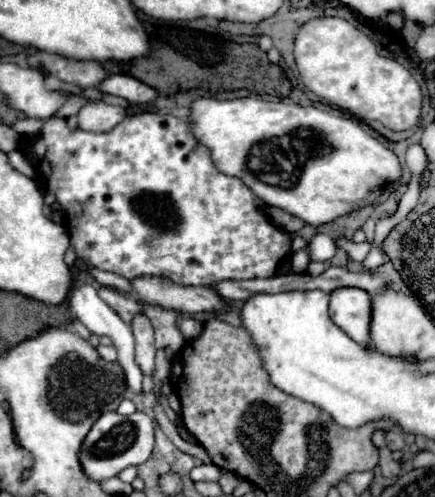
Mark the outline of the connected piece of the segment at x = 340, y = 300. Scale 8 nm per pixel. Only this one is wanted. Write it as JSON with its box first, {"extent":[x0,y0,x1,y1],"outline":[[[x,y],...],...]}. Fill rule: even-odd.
{"extent":[330,288,370,346],"outline":[[[338,288],[330,292],[330,318],[356,342],[370,346],[370,296],[360,288]]]}

